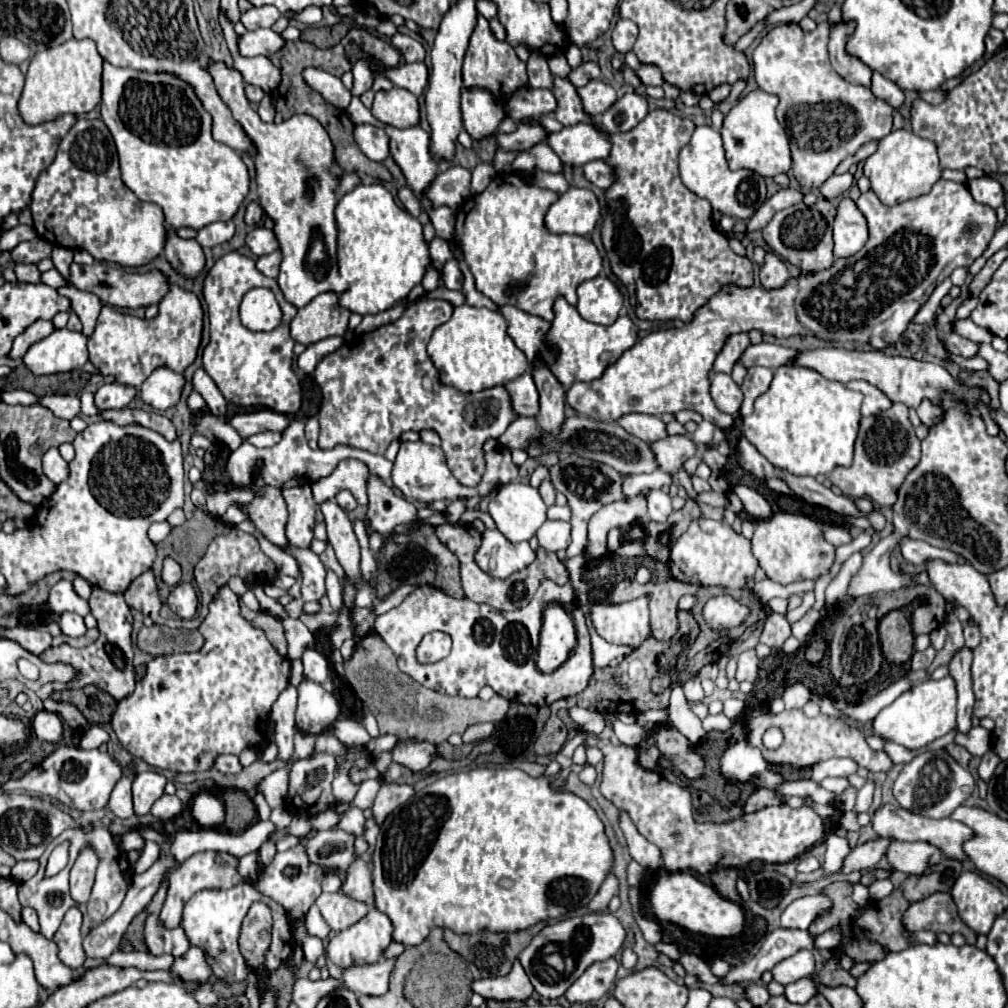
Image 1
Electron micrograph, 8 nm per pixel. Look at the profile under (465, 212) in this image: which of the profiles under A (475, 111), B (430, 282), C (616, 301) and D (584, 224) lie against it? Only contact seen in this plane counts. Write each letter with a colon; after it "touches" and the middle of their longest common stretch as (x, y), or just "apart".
A: apart
B: apart
C: touches (581, 283)
D: touches (559, 233)

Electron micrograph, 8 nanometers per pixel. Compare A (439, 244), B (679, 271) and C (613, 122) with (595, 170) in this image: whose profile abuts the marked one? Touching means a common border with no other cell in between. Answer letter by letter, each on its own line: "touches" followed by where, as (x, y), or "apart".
A: apart
B: touches (614, 173)
C: apart

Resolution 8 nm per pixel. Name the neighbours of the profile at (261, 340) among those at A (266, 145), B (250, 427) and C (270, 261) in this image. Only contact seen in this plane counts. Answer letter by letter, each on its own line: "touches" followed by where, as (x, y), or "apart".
A: touches (284, 296)
B: touches (271, 409)
C: touches (263, 273)

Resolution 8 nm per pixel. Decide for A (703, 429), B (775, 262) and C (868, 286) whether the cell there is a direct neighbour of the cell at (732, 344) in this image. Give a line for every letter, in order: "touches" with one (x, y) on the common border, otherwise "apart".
A: apart
B: apart
C: touches (723, 345)

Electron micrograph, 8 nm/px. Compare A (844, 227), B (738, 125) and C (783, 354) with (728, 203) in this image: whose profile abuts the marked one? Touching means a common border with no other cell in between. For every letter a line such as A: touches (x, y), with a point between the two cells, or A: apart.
A: apart
B: touches (728, 164)
C: apart

